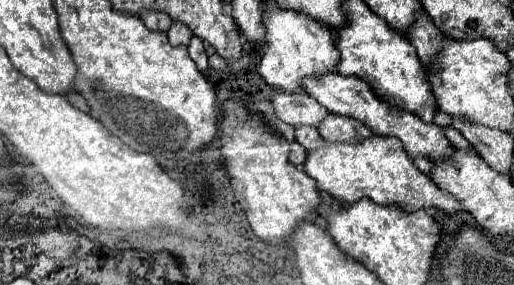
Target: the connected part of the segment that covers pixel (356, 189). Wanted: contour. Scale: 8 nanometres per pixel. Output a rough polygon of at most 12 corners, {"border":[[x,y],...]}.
{"border":[[395,137],[307,151],[305,173],[345,203],[459,203]]}

